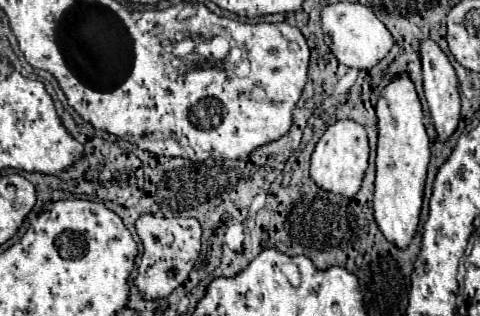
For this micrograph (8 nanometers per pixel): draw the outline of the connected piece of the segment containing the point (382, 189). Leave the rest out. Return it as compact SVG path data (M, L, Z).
M408 72L396 74L382 90L376 104L378 118L378 156L376 156L376 192L374 192L374 218L382 234L406 248L418 228L426 168L430 162L430 140L424 128L424 112L416 86Z

